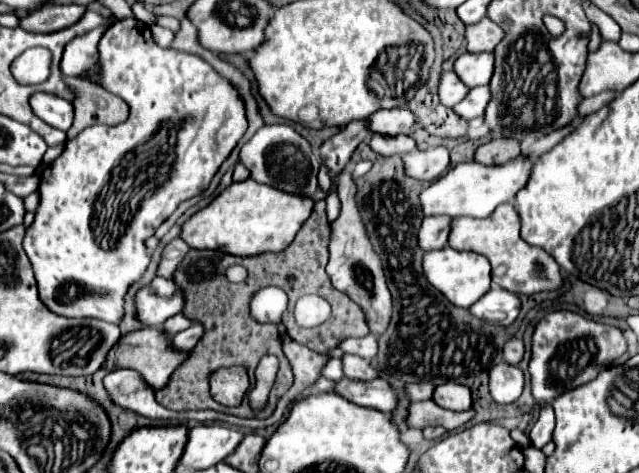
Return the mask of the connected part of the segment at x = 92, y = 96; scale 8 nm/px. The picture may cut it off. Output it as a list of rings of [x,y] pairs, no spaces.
[[[63,77],[63,83],[75,93],[75,99],[71,101],[75,109],[75,119],[66,132],[67,139],[74,138],[85,127],[97,123],[119,125],[129,117],[129,105],[121,97],[105,91],[103,87],[85,83],[77,77]]]

